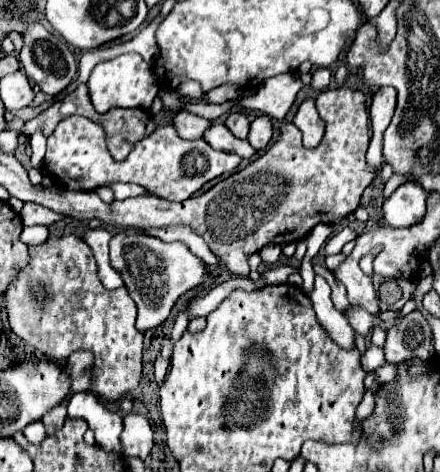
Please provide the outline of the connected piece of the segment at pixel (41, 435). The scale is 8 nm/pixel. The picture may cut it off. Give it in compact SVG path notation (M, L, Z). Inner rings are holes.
M35 421L35 423L31 423L25 431L23 431L23 435L33 443L33 445L39 445L43 439L45 439L45 425L43 425L43 421Z

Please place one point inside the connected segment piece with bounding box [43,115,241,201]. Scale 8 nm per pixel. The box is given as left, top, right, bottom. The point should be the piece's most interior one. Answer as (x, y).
(168, 166)

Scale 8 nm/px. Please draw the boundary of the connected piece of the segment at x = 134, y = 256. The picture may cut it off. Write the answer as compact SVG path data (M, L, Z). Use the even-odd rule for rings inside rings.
M121 231L113 235L111 265L121 273L125 287L137 305L139 331L147 331L151 327L161 325L167 319L175 301L187 289L201 285L207 273L205 263L195 257L183 243L165 243L157 237L137 231Z

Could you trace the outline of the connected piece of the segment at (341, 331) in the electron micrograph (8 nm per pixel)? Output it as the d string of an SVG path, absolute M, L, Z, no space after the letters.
M315 275L315 289L309 293L309 299L313 301L313 309L317 311L317 319L323 329L327 329L329 337L341 345L343 349L355 349L355 331L349 325L347 317L341 315L333 301L331 301L331 287L321 275Z

